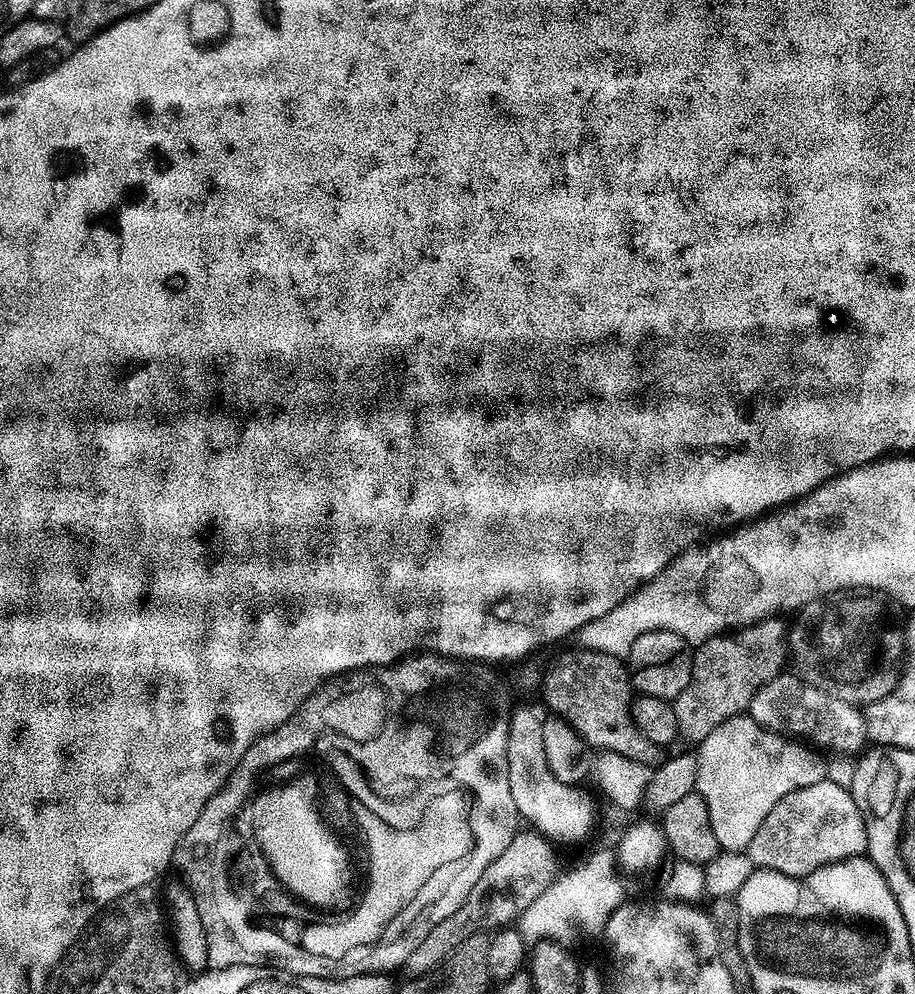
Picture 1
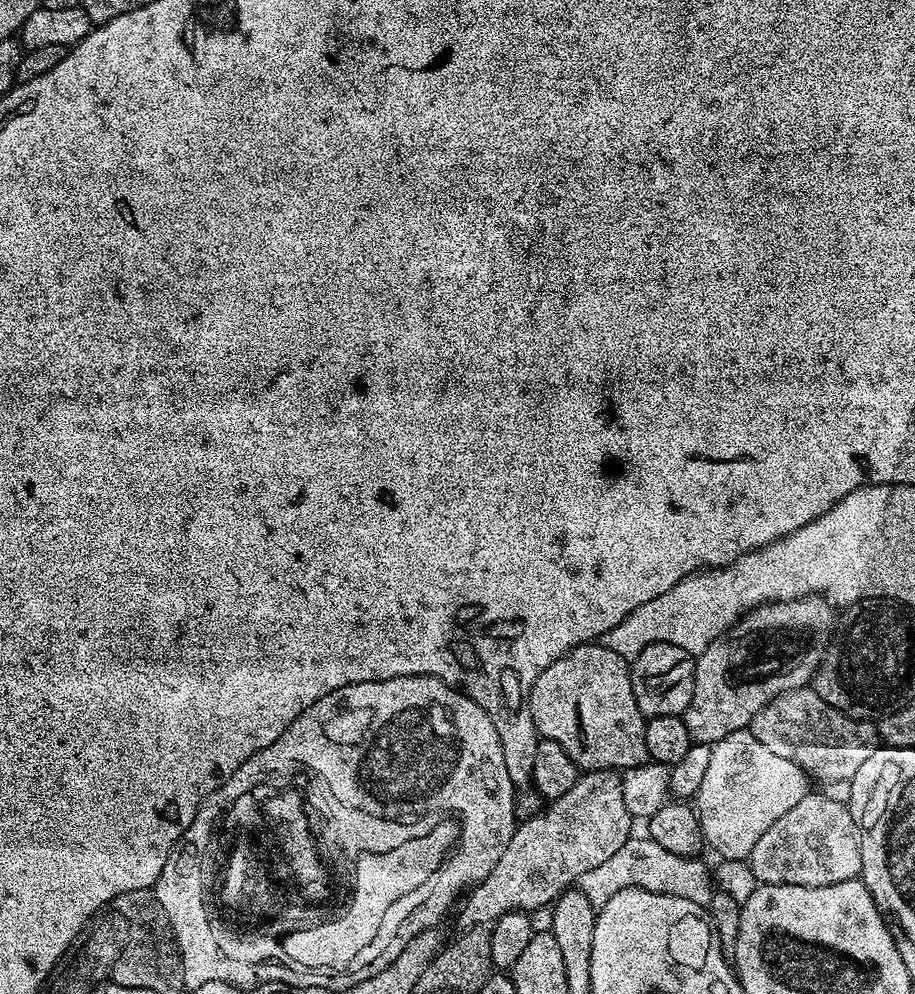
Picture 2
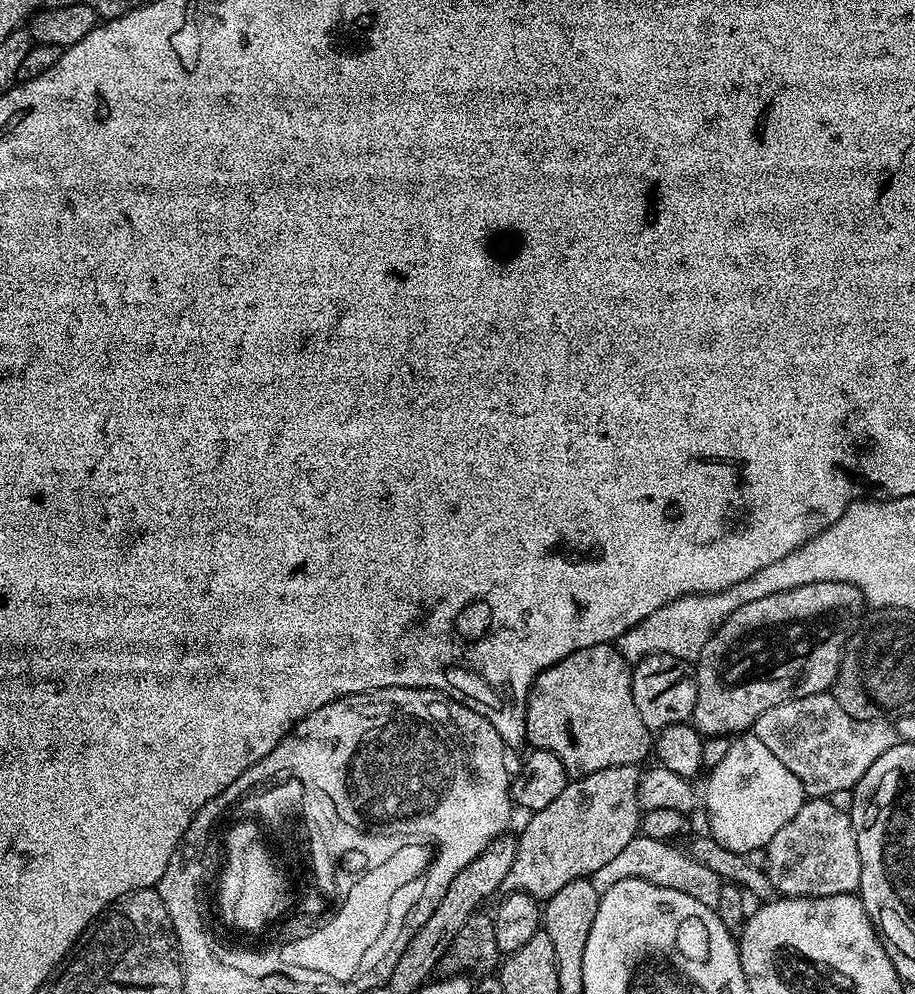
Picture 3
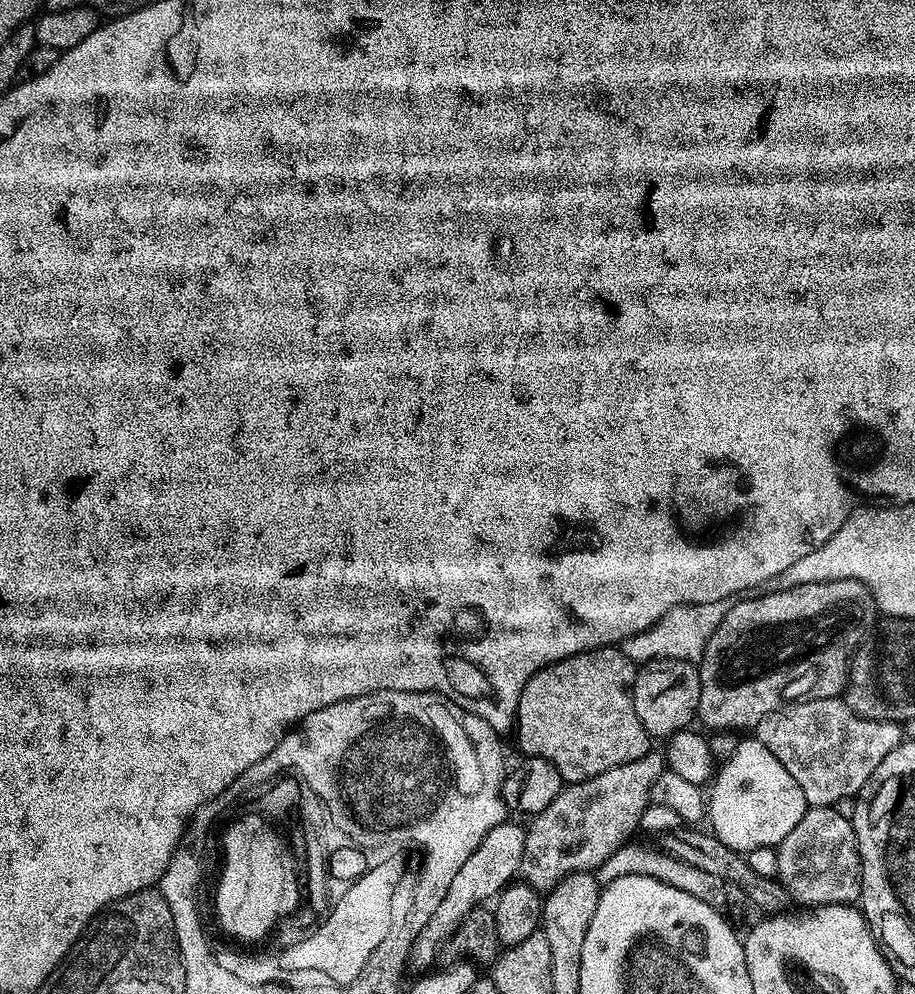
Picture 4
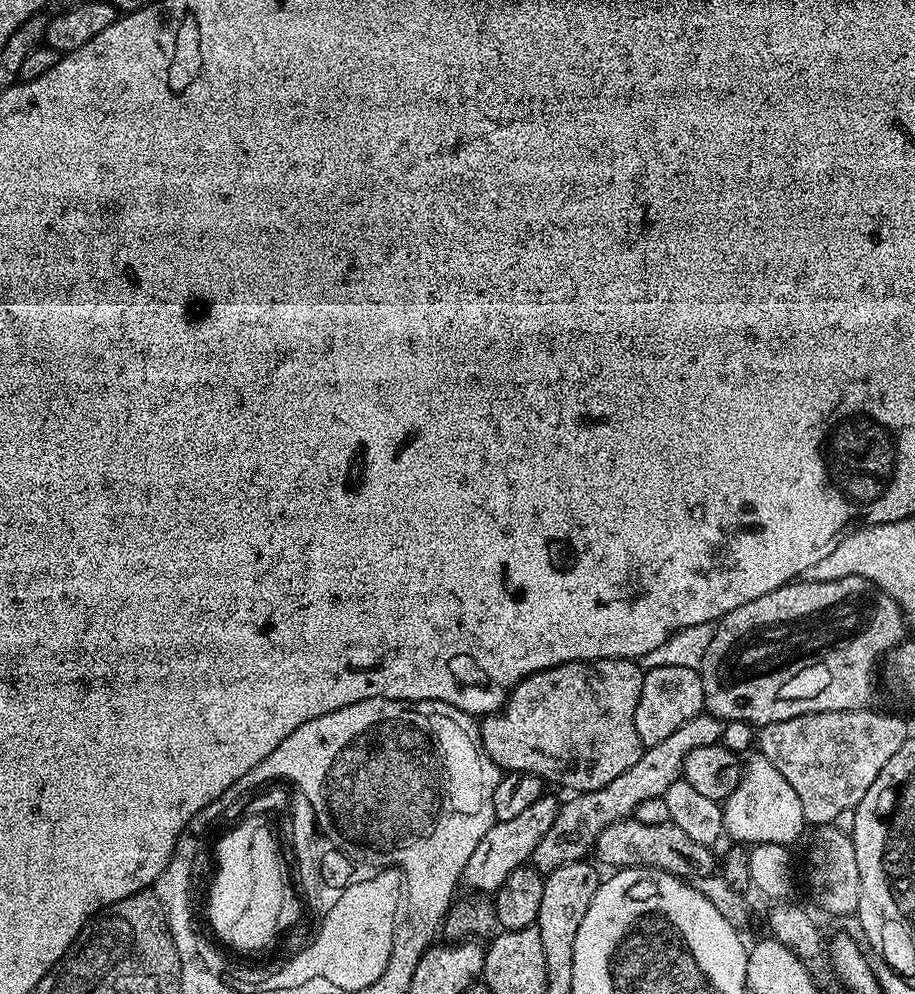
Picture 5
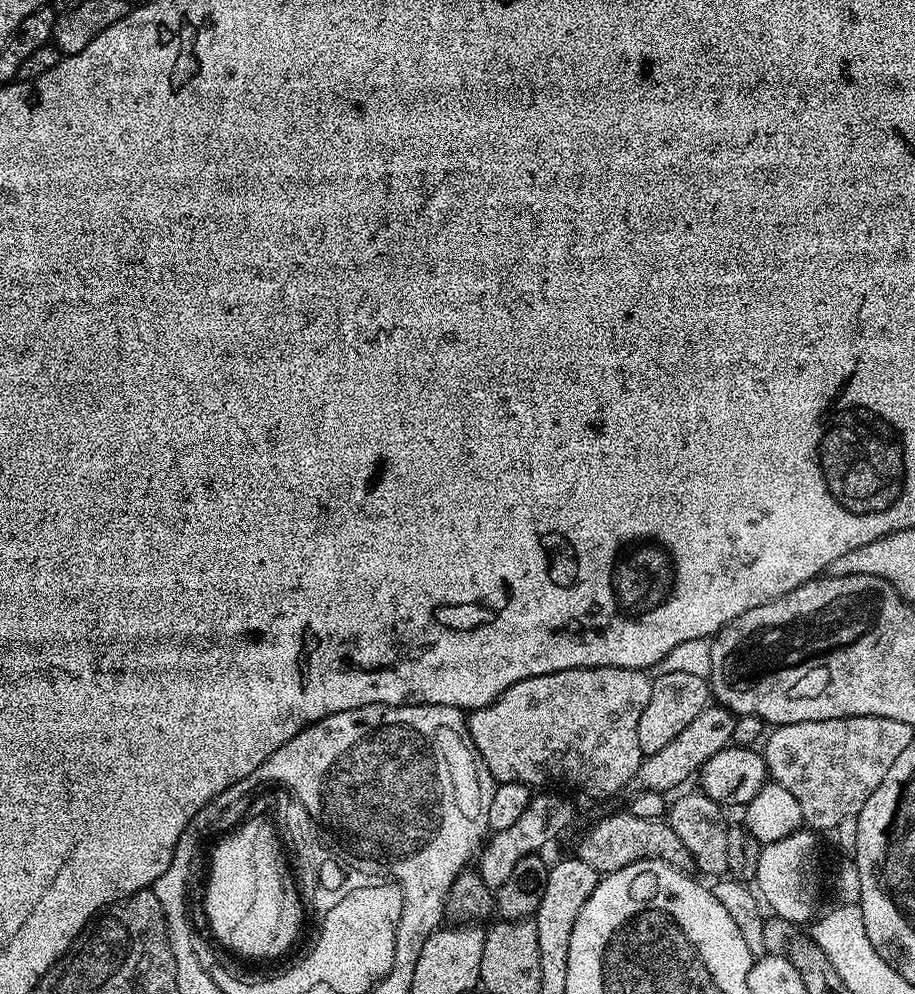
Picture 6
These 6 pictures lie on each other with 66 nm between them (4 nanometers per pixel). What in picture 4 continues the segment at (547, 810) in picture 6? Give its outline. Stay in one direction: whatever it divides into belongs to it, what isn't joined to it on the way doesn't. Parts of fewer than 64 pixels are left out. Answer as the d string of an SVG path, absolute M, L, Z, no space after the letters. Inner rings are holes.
M505 822L494 826L494 830L490 830L486 838L482 838L482 842L478 842L478 850L474 850L474 854L470 854L470 858L466 858L466 862L459 868L458 874L454 874L454 879L450 881L450 887L446 890L446 898L438 902L434 914L430 914L430 918L413 943L410 953L411 967L424 968L420 970L431 969L435 965L432 963L435 962L440 948L442 952L448 939L458 930L462 918L466 918L470 910L481 907L487 901L484 900L487 896L499 896L517 879L516 871L519 868L521 871L524 864L527 837L525 825Z

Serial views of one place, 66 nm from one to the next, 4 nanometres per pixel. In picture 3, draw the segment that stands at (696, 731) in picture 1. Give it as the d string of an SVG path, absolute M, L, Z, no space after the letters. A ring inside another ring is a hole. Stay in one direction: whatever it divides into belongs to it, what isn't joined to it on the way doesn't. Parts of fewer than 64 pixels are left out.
M810 582L806 586L798 586L791 588L785 592L778 594L770 594L766 598L758 598L754 602L744 604L740 607L739 612L731 612L728 615L727 621L720 627L714 635L710 638L710 642L706 642L706 646L702 650L700 659L695 661L694 667L696 670L696 685L698 686L698 698L694 702L694 710L692 711L691 723L694 725L697 732L705 738L711 736L728 736L733 734L744 734L751 729L754 721L762 715L766 710L770 710L770 706L778 706L786 699L789 699L792 687L795 686L799 680L816 680L815 687L820 690L831 689L836 682L836 675L842 663L842 657L845 655L846 645L849 643L850 637L861 627L862 619L860 620L860 611L866 608L866 601L864 596L860 593L858 588L853 584L846 582Z

